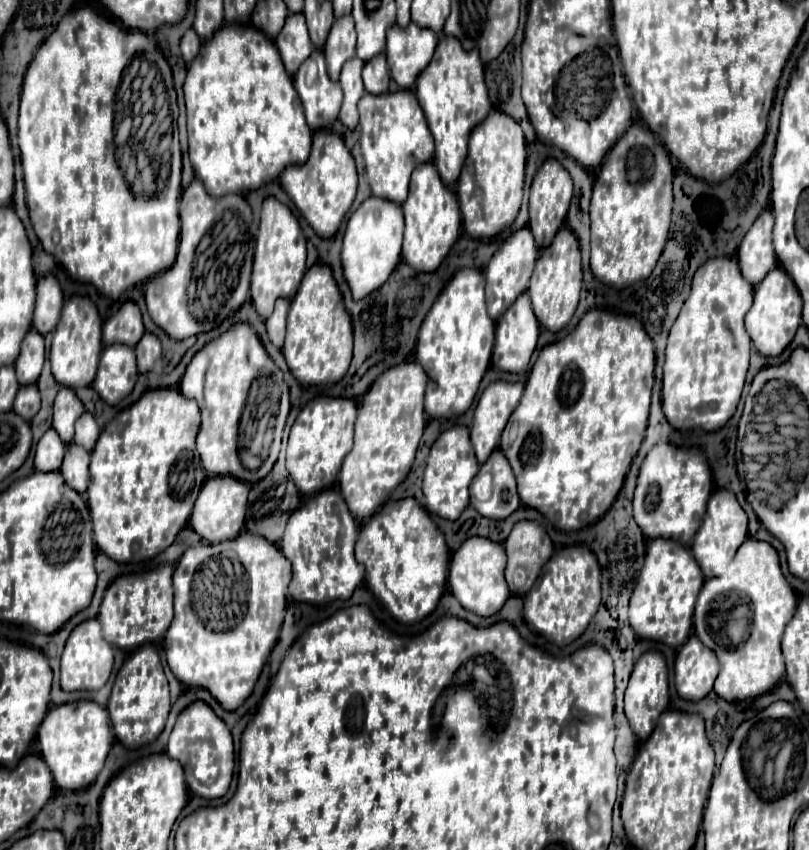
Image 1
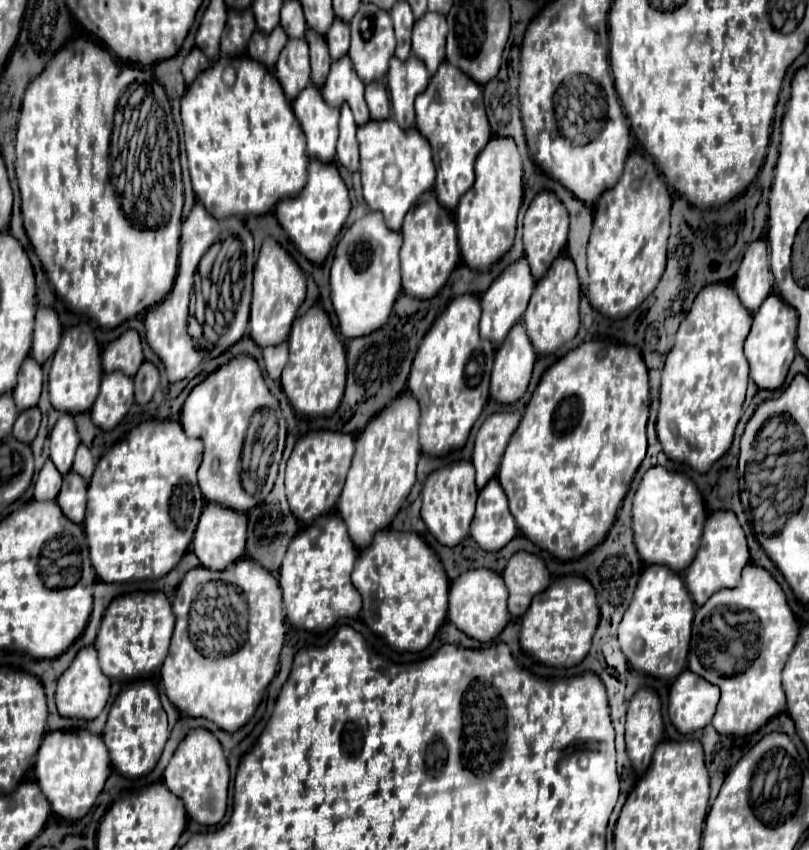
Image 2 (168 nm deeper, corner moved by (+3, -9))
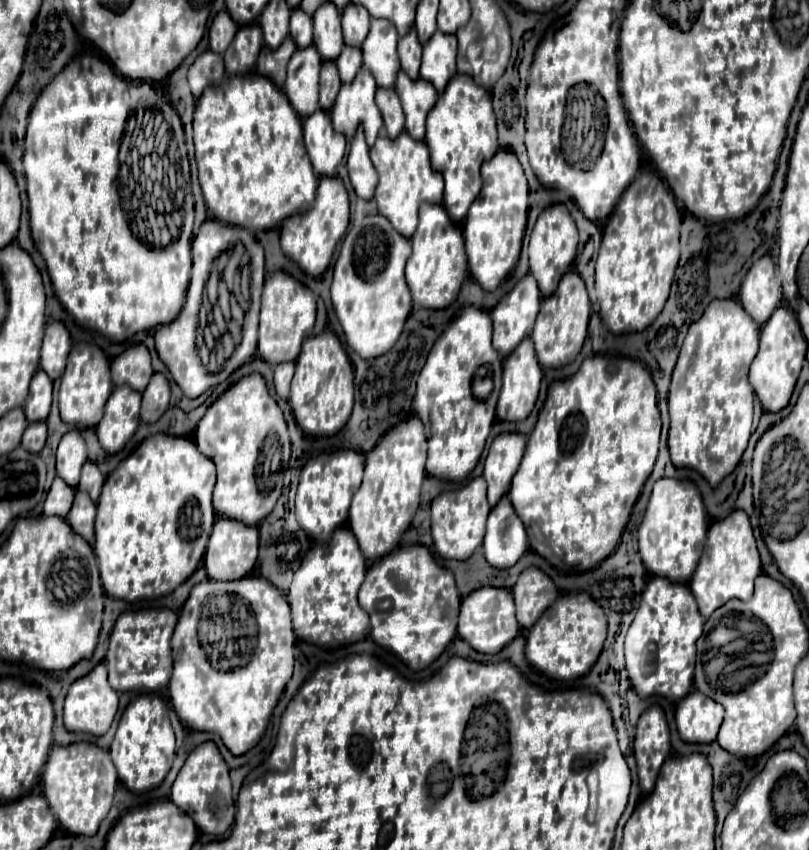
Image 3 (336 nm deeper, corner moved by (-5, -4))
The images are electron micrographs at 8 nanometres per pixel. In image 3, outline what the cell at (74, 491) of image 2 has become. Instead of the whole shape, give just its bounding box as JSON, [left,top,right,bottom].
[66,491,96,545]

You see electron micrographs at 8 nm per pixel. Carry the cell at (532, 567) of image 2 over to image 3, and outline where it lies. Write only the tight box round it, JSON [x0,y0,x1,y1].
[512,567,558,629]

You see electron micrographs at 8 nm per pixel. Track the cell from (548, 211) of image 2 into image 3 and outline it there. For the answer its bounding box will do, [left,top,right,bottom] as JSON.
[528,205,578,297]

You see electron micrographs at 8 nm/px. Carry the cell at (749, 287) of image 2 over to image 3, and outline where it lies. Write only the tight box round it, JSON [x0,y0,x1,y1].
[738,255,782,325]

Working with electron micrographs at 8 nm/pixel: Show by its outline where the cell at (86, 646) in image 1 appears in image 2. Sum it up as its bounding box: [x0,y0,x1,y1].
[56,646,110,720]

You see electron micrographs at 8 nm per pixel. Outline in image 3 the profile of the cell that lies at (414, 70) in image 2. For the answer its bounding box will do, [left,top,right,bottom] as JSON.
[396,71,438,141]

